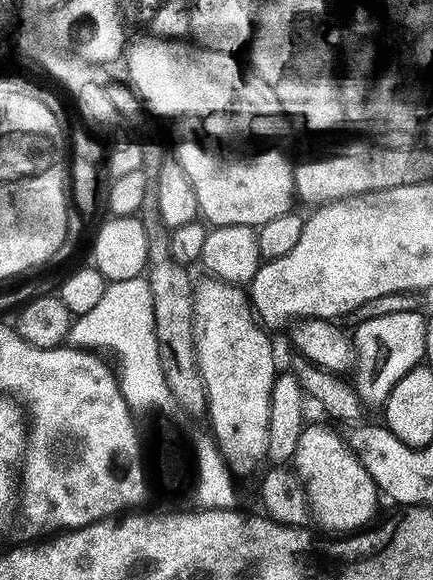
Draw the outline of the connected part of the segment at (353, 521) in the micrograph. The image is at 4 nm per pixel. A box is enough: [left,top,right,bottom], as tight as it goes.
[290,425,378,532]

